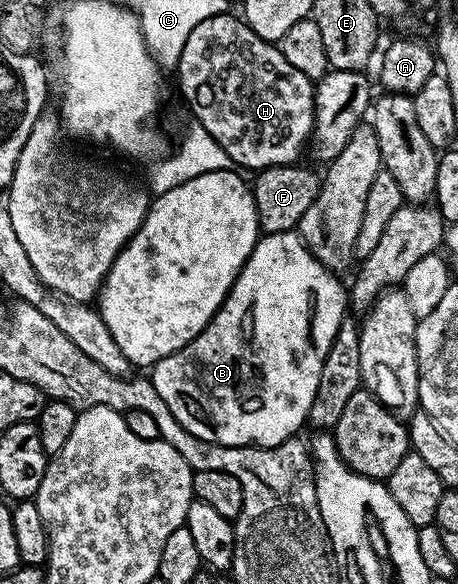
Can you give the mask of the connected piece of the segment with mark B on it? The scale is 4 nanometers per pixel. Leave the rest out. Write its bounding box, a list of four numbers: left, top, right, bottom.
[151,230,347,446]

